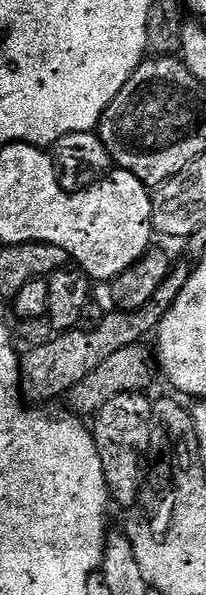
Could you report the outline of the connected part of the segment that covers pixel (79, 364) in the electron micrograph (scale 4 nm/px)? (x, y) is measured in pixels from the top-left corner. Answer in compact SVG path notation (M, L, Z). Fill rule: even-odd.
M181 263L170 266L167 281L159 285L155 297L143 305L143 309L134 311L110 310L99 325L99 329L94 331L83 331L74 329L58 334L47 345L30 347L20 356L21 364L21 387L33 399L57 399L68 396L73 386L78 385L93 369L98 369L99 365L114 356L119 349L128 346L135 346L145 341L149 335L152 336L158 325L163 321L163 317L171 309L189 280L190 264Z

